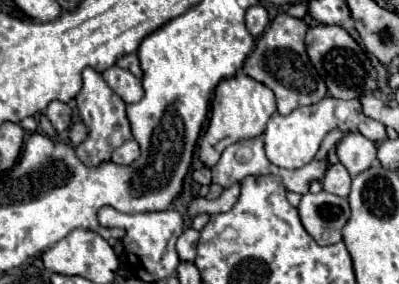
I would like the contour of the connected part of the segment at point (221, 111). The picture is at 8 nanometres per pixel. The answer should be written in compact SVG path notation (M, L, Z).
M238 73L230 79L224 79L218 83L216 93L214 93L214 101L212 101L212 113L210 113L210 121L206 131L200 137L200 161L206 167L214 167L220 159L220 153L242 139L254 139L260 137L264 133L264 127L268 123L268 119L276 113L276 101L274 101L274 93L264 87L262 83L254 81L252 77Z

